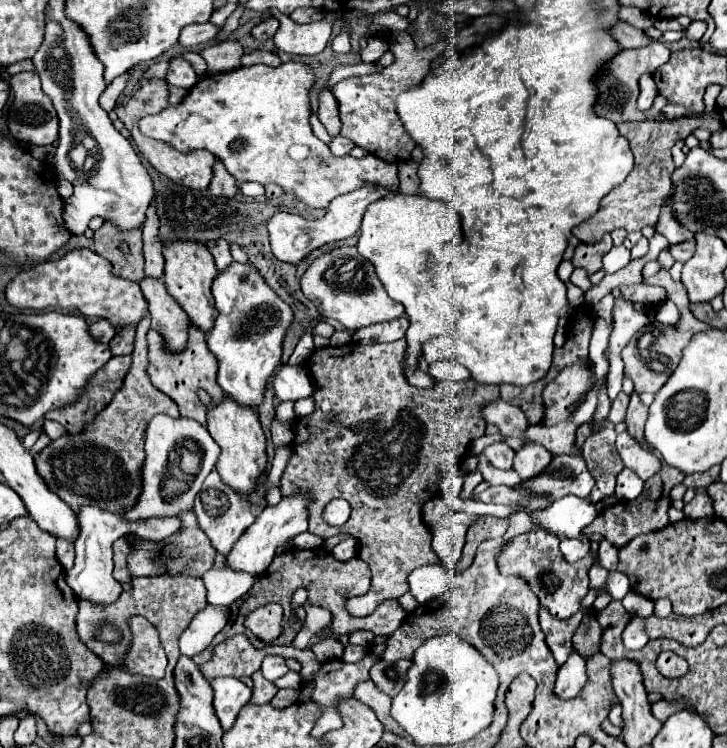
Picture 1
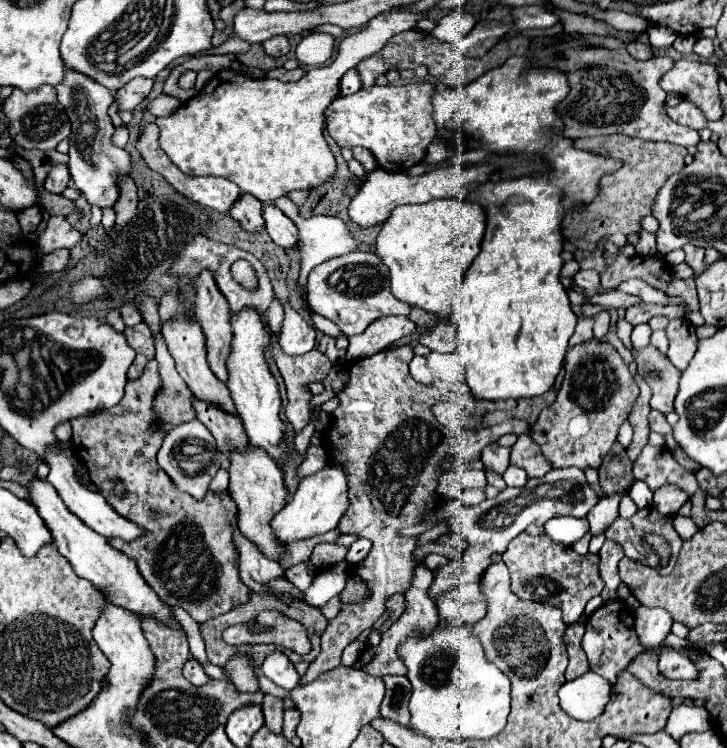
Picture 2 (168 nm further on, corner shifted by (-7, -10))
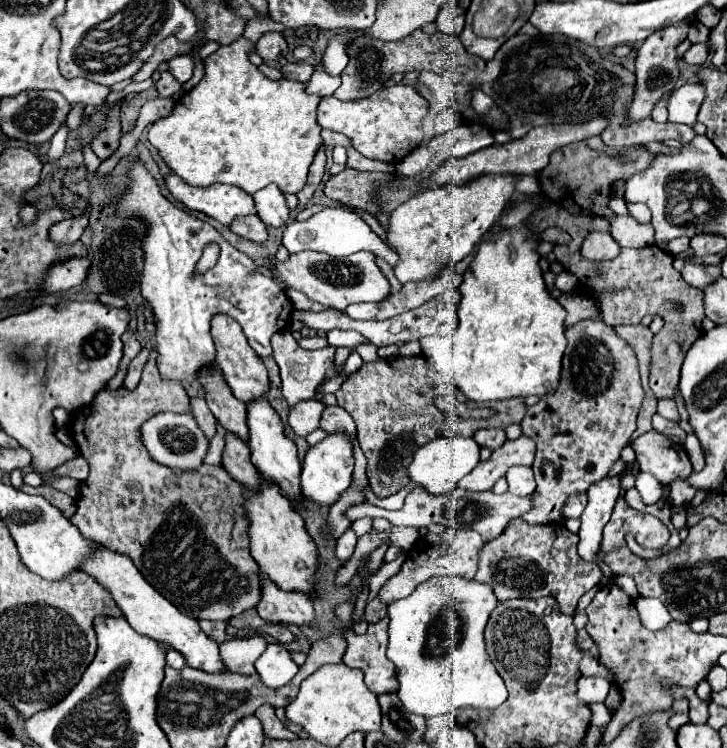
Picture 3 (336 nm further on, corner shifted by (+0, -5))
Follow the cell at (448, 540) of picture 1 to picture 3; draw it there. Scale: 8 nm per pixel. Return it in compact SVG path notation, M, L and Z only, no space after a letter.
M438 577L420 583L408 597L398 599L388 605L390 617L390 643L388 643L388 659L396 665L396 675L400 681L398 697L402 705L416 715L434 717L448 715L456 709L496 709L506 701L506 687L496 667L486 655L484 649L484 627L488 615L496 607L498 599L492 587L466 581L460 577Z

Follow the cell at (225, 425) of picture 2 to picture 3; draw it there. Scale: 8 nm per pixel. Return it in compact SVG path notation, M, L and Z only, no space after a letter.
M226 431L224 435L224 451L222 451L222 467L244 487L248 489L256 489L258 487L258 471L250 461L250 451L248 445L238 439L234 433Z

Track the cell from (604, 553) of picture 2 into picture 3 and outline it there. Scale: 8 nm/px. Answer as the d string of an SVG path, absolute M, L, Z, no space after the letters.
M620 497L610 521L604 527L600 551L596 553L598 565L604 563L604 557L608 553L624 547L626 533L633 533L636 541L647 549L662 549L664 543L670 539L670 531L664 527L664 523L660 523L660 519L640 511L632 511Z

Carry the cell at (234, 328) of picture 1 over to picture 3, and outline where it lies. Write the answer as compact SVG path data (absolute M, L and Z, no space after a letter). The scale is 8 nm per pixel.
M252 399L246 403L248 411L248 447L252 453L252 463L256 465L258 473L262 477L274 481L278 487L282 487L282 493L288 499L294 499L300 495L300 461L296 455L296 445L284 435L284 425L278 417L278 413L272 409L268 399Z

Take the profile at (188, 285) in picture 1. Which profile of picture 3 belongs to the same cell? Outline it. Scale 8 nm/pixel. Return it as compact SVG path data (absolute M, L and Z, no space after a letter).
M218 313L212 317L212 339L216 345L214 365L222 371L226 383L230 385L230 389L234 393L234 397L244 401L244 403L248 403L248 399L264 397L264 393L268 391L268 373L266 373L266 367L262 365L260 357L248 345L246 337L242 333L242 327L236 321L232 321L228 315Z

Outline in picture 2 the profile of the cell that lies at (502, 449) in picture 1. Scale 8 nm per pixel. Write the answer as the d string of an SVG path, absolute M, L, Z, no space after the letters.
M509 466L503 474L503 480L507 482L507 486L515 486L515 488L523 488L523 484L527 484L527 472L523 472L523 468L517 466Z

